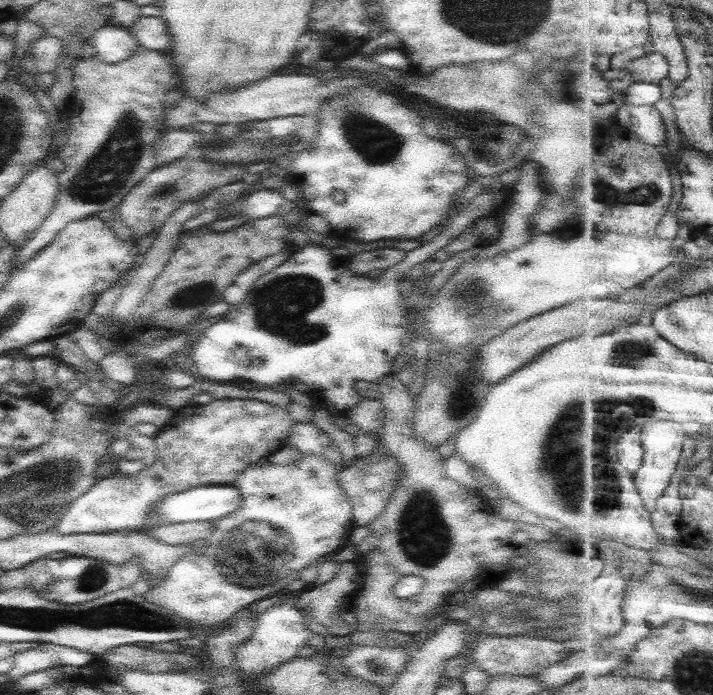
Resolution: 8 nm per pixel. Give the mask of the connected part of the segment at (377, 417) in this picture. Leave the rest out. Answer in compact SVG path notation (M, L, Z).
M363 398L345 414L348 421L366 430L366 434L380 438L380 426L384 419L383 403L377 398Z

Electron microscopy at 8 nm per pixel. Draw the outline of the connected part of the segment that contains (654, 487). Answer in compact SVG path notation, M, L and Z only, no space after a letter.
M657 420L649 422L643 426L643 444L645 444L645 464L641 466L641 472L635 474L636 485L643 498L658 501L665 494L665 490L671 484L672 476L678 471L679 458L683 452L683 442L685 442L685 432L677 422L671 420Z

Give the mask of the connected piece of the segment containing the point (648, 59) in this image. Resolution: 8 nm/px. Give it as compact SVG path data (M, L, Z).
M647 51L643 56L632 60L625 70L627 71L619 77L621 82L659 84L663 78L668 78L670 64L663 53Z

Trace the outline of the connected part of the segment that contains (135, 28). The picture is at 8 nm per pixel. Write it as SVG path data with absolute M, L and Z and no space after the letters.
M141 16L129 29L134 33L138 44L149 50L166 52L170 47L171 37L162 17Z

